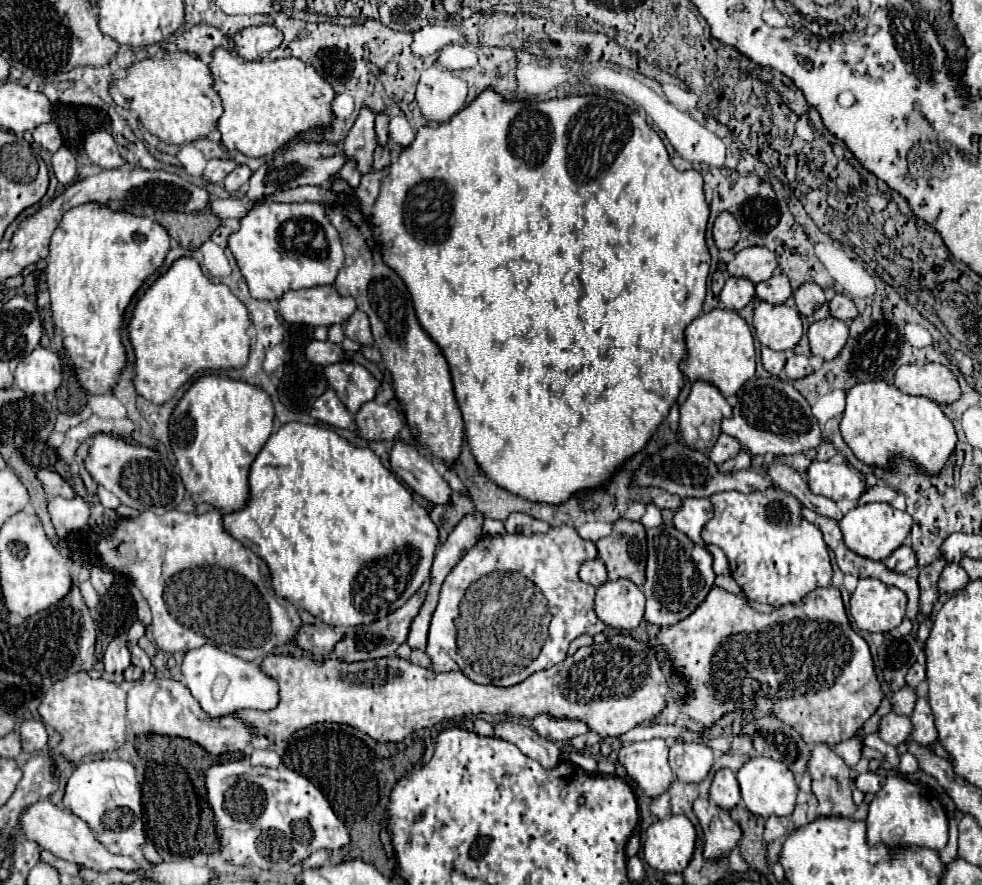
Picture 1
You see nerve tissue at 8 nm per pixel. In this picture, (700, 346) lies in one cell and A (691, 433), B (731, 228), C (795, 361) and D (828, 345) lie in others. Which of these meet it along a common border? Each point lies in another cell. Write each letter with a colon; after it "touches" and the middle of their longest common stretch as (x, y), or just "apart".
A: touches (712, 384)
B: apart
C: apart
D: apart

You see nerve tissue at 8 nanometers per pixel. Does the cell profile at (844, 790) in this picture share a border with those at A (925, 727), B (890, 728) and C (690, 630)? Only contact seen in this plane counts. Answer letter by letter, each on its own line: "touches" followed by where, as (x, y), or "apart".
A: apart
B: apart
C: touches (825, 744)

